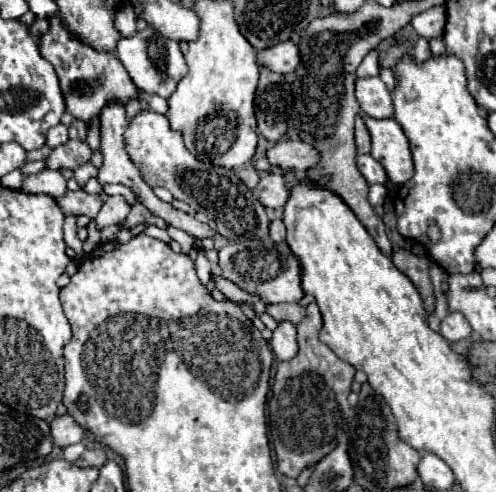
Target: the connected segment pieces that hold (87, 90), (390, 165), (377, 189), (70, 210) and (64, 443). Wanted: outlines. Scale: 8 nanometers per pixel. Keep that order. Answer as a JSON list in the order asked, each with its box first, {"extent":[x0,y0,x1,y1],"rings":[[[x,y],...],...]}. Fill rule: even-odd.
[{"extent":[38,17,144,125],"rings":[[[50,17],[50,29],[40,37],[38,43],[40,55],[52,63],[56,69],[56,75],[60,79],[60,89],[64,95],[66,111],[86,125],[92,119],[100,117],[100,111],[108,107],[108,103],[120,103],[128,105],[130,99],[140,99],[144,93],[132,83],[126,67],[120,63],[118,57],[112,53],[100,53],[78,39],[70,37],[70,33],[64,29],[62,21],[58,17]]]},{"extent":[364,117,414,185],"rings":[[[364,117],[364,123],[372,137],[374,159],[380,159],[382,167],[388,171],[392,185],[402,185],[414,175],[414,163],[408,139],[402,127],[394,119],[372,119]]]},{"extent":[368,185,386,207],"rings":[[[370,185],[370,195],[368,195],[368,201],[376,207],[376,205],[382,205],[384,203],[384,197],[386,197],[386,187],[384,185]]]},{"extent":[58,189,100,217],"rings":[[[80,189],[80,191],[68,191],[62,199],[58,199],[58,205],[64,211],[64,215],[96,217],[98,201],[100,201],[100,195],[90,195],[84,189]]]},{"extent":[50,413,84,449],"rings":[[[68,413],[62,415],[62,417],[56,417],[50,423],[50,431],[52,431],[52,437],[54,437],[54,445],[58,445],[62,449],[72,445],[72,443],[82,441],[82,437],[84,437],[84,429]]]}]

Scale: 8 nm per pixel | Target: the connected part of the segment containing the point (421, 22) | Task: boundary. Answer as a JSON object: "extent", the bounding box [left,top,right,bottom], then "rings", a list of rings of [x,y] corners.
{"extent":[412,7,446,39],"rings":[[[430,7],[416,17],[416,23],[412,21],[414,31],[426,39],[440,37],[444,31],[444,23],[446,23],[446,9],[444,7]]]}

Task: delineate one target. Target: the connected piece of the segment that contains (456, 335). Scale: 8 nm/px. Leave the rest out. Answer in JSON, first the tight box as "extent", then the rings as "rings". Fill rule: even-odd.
{"extent":[440,311,472,343],"rings":[[[458,311],[448,313],[448,317],[442,319],[440,323],[440,333],[442,337],[446,337],[450,343],[458,343],[466,337],[472,335],[472,327],[470,323],[464,319],[464,315],[460,315]]]}

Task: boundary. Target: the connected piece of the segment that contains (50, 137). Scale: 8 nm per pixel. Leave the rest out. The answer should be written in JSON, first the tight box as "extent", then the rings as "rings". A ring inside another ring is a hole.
{"extent":[46,123,68,149],"rings":[[[62,123],[56,125],[56,127],[52,127],[52,129],[48,131],[48,135],[46,135],[46,145],[48,145],[50,149],[54,149],[54,147],[66,143],[66,141],[68,141],[68,127],[64,127]]]}

